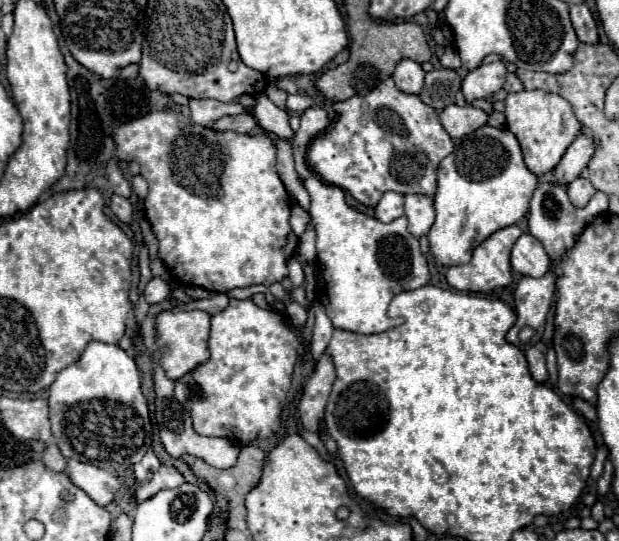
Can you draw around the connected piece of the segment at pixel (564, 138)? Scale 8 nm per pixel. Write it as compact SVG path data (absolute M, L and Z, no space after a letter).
M518 91L518 93L508 93L504 99L504 115L506 115L506 127L516 135L526 167L534 175L544 175L550 173L552 167L560 161L560 155L568 149L568 143L580 133L580 123L572 111L572 105L554 93L548 91Z

